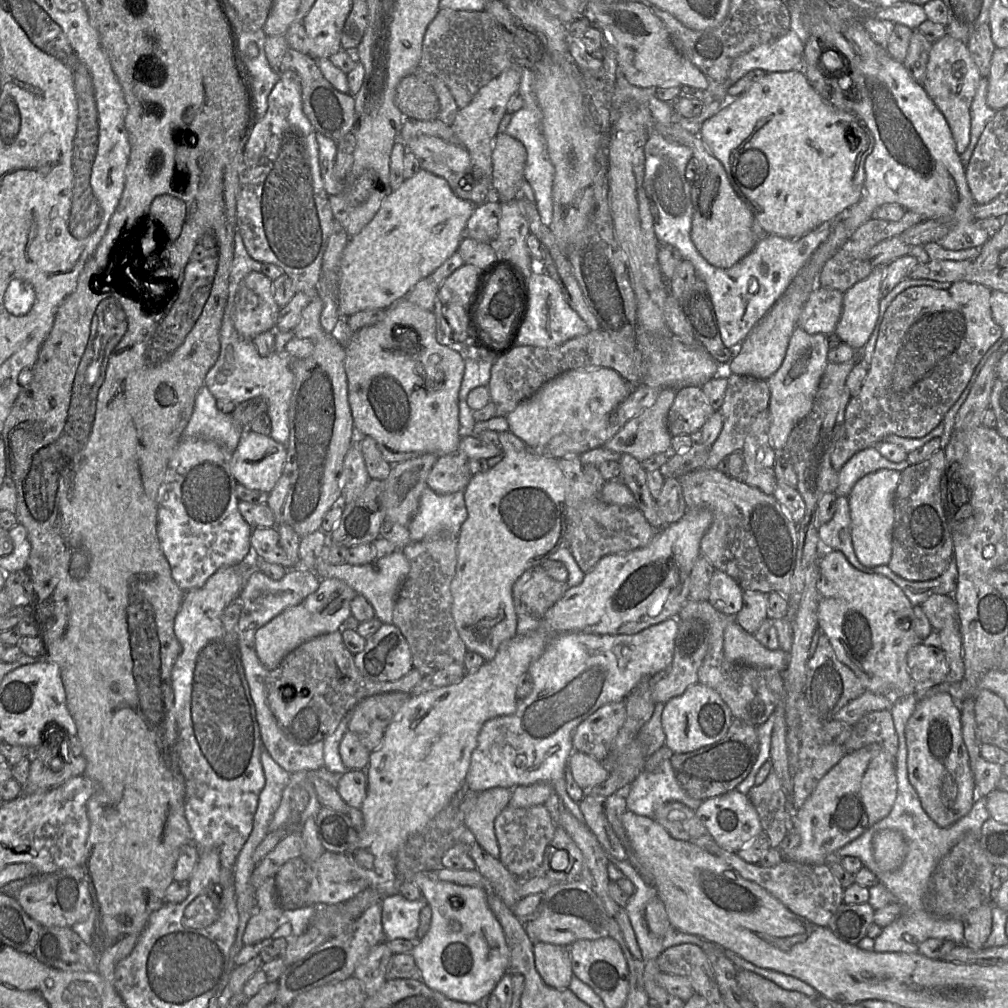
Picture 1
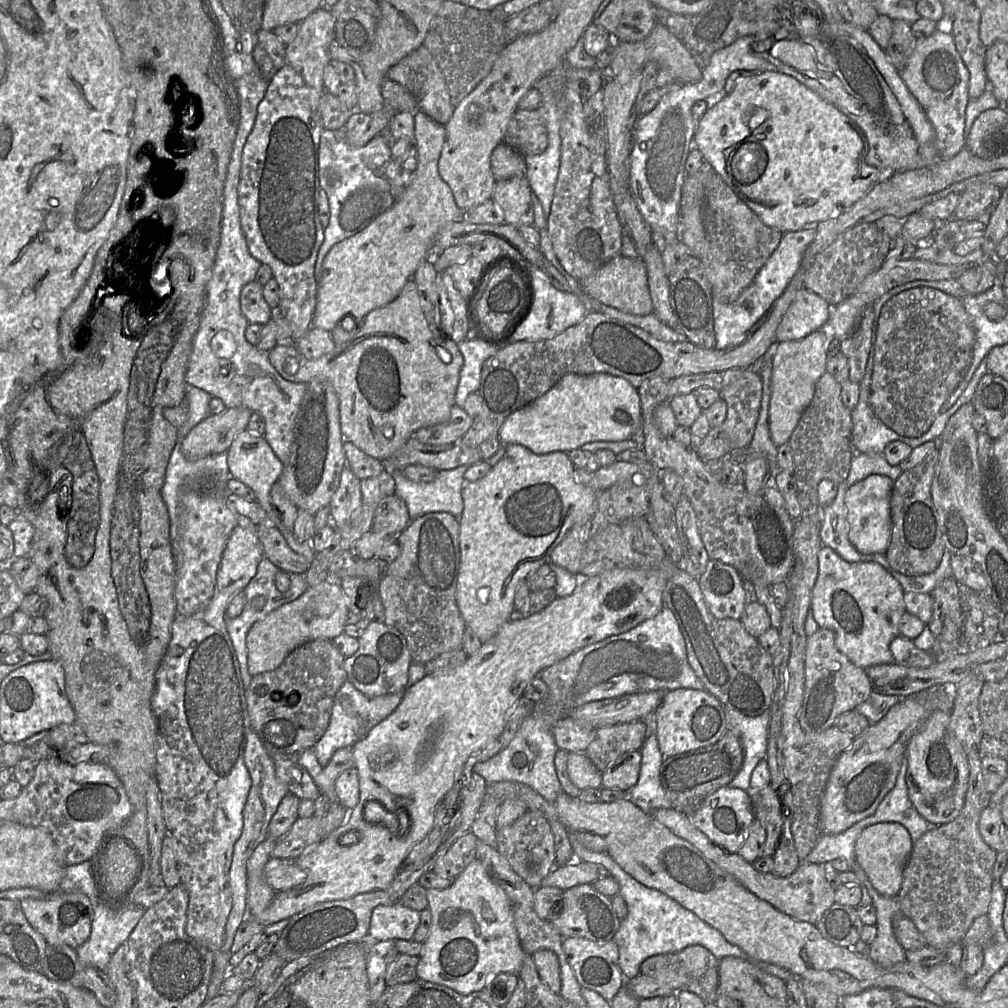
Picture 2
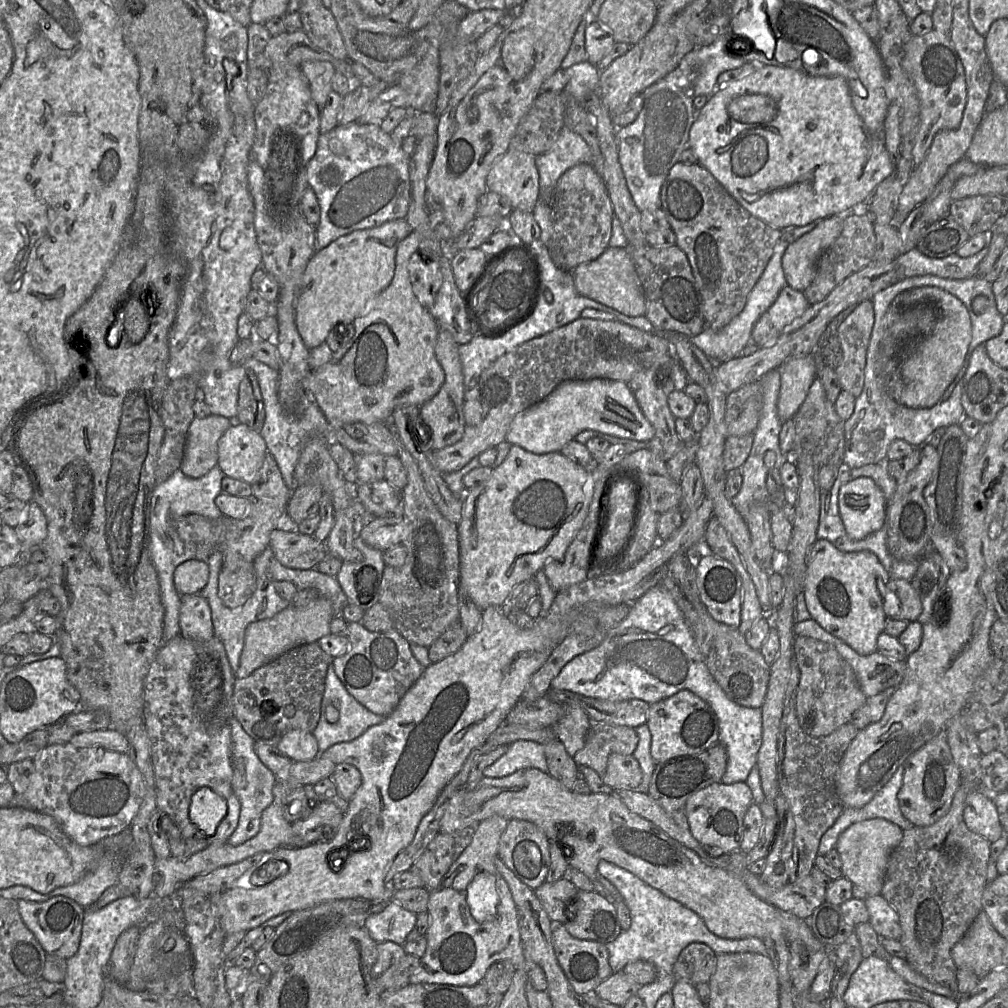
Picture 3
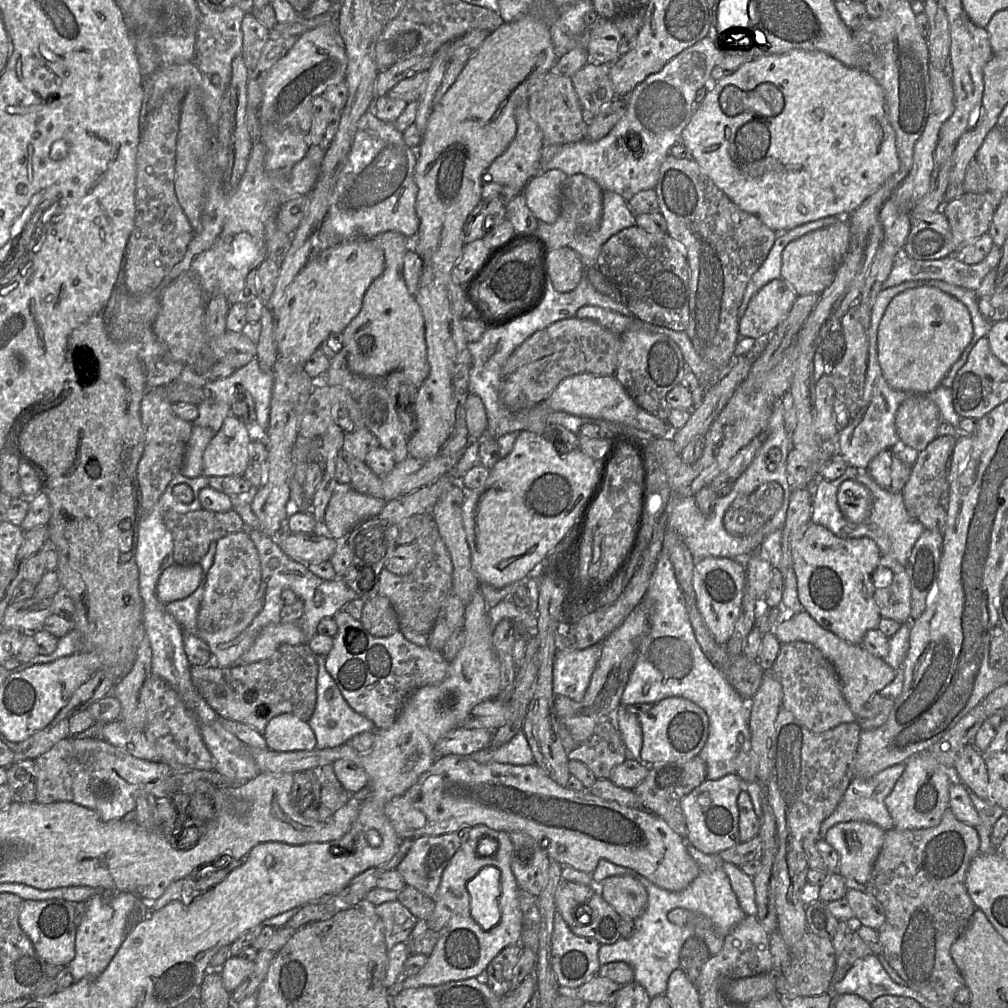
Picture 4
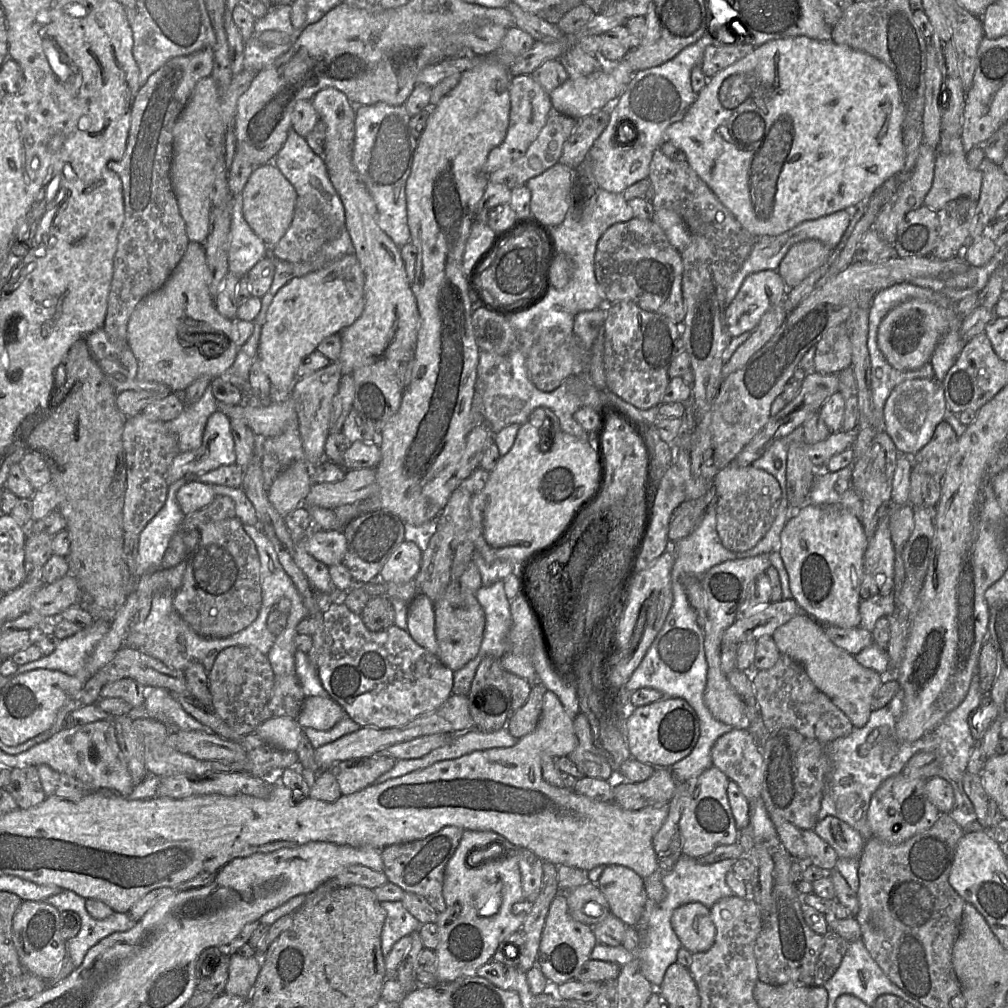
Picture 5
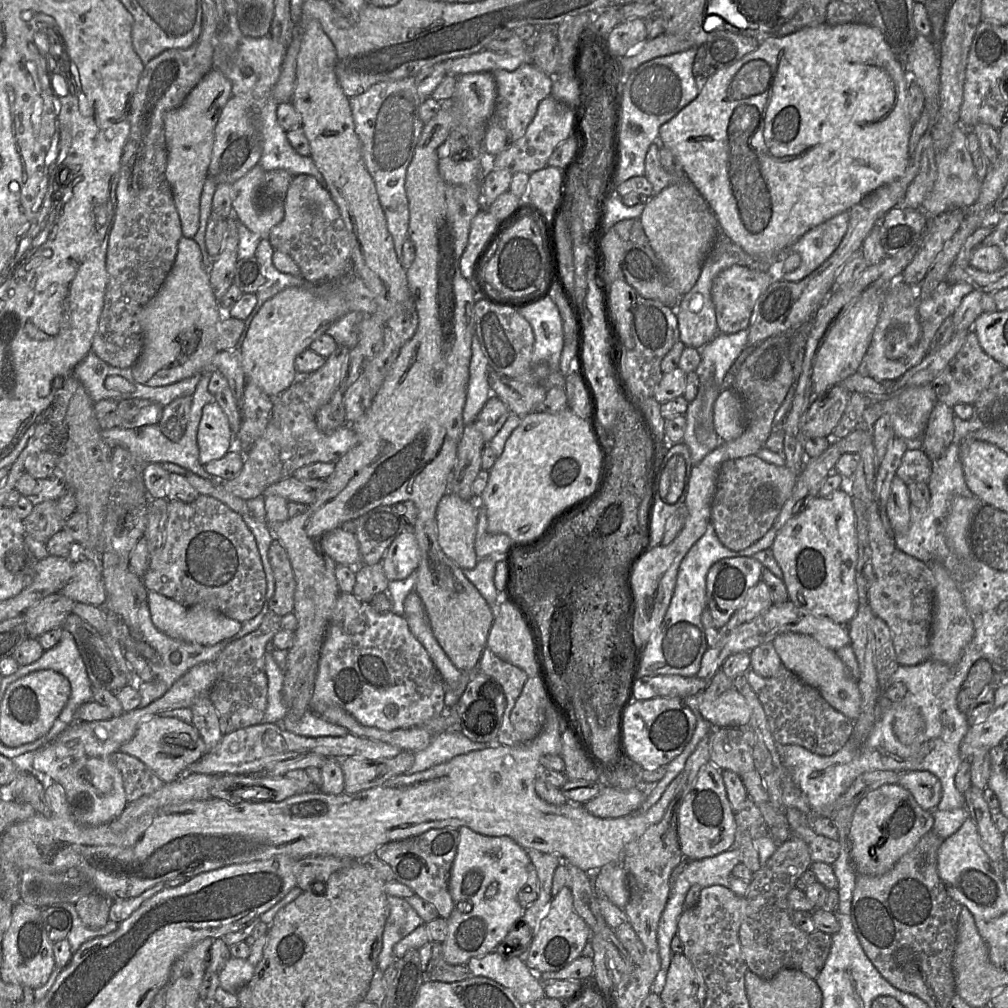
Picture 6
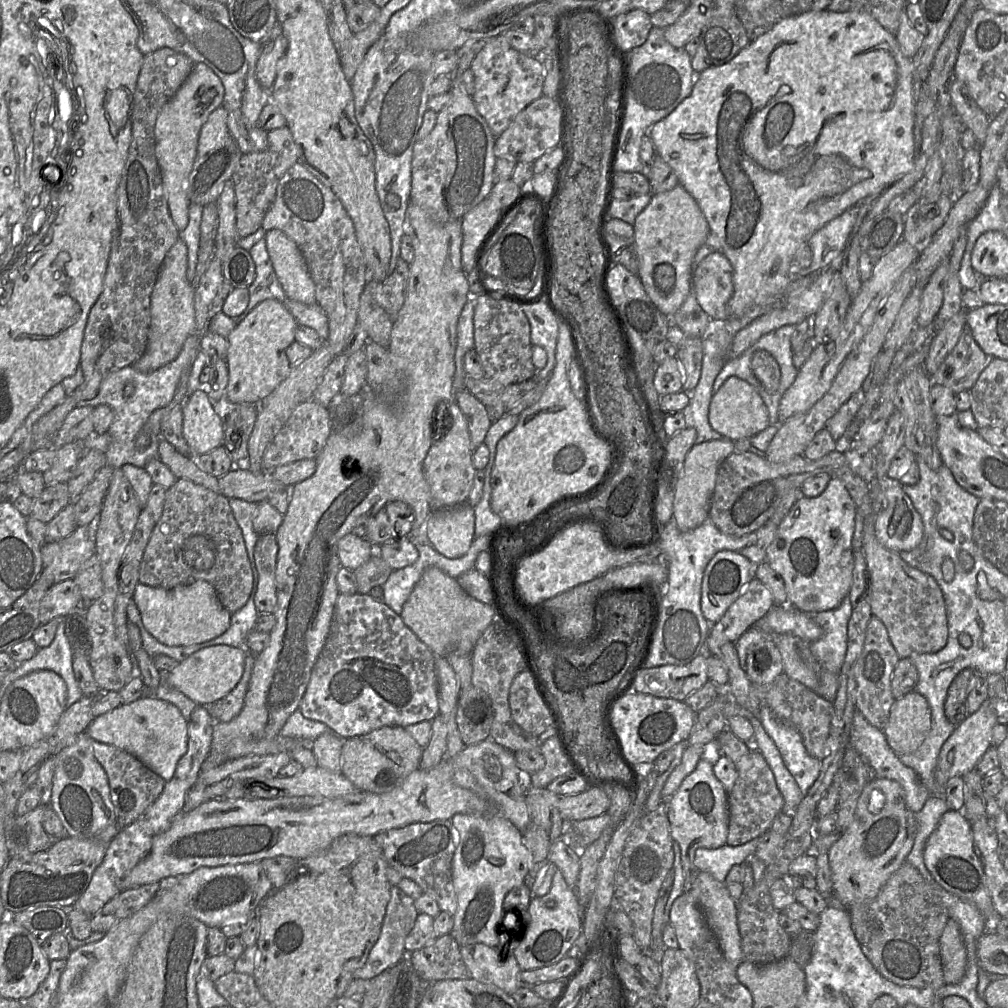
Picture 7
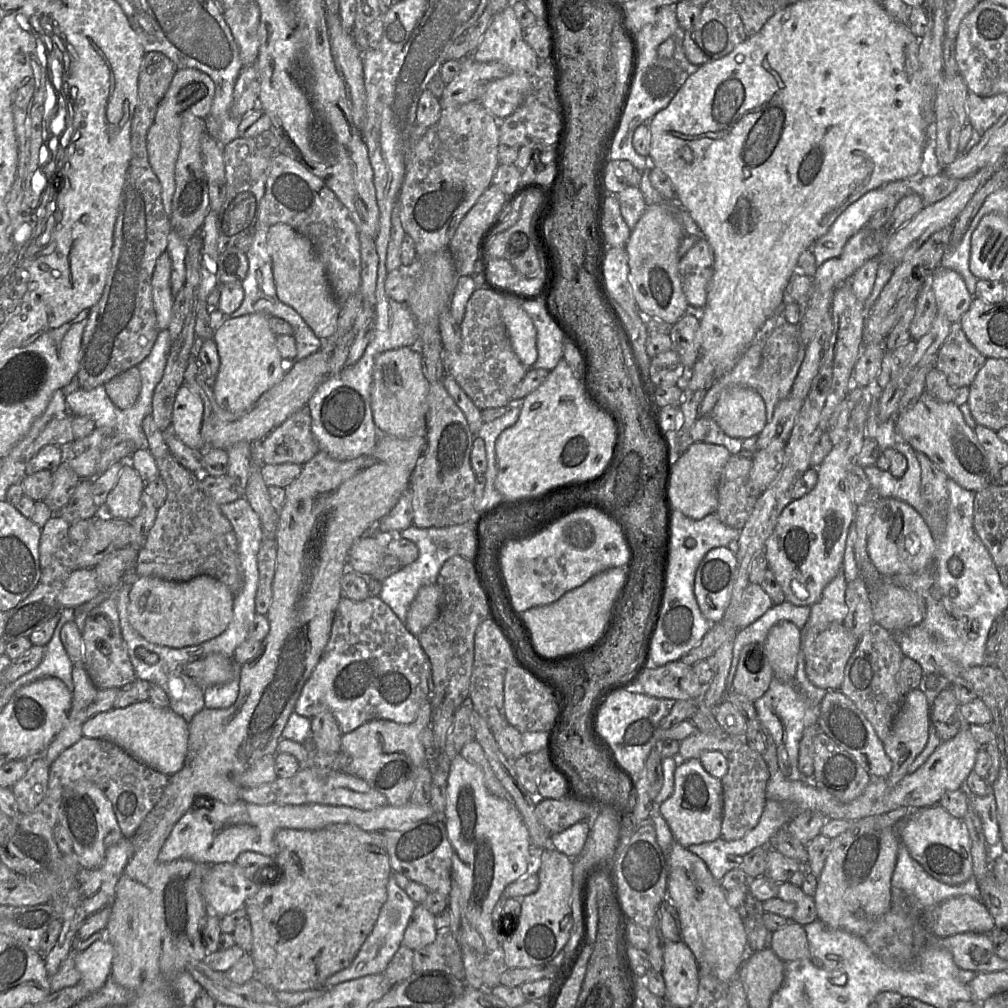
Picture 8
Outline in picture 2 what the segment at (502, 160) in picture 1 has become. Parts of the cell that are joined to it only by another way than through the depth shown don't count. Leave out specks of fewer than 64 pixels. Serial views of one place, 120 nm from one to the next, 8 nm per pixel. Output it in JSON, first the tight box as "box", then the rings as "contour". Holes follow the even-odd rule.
{"box":[491,141,525,181],"contour":[[[503,141],[491,154],[491,170],[496,181],[524,177],[525,157]]]}

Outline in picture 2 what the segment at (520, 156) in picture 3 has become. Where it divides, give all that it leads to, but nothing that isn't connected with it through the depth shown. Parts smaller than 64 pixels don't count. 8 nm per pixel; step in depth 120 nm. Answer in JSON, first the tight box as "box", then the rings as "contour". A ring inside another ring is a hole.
{"box":[493,176,534,229],"contour":[[[526,176],[496,182],[493,199],[503,209],[505,223],[517,229],[534,224],[532,194]]]}

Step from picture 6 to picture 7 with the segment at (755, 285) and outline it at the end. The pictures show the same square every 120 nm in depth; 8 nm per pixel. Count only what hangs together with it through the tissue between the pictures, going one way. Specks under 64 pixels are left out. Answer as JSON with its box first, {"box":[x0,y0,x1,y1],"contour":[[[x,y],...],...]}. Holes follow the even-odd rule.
{"box":[692,251,734,320],"contour":[[[720,251],[710,253],[696,267],[692,282],[703,311],[713,320],[728,319],[727,303],[734,291],[729,259]]]}

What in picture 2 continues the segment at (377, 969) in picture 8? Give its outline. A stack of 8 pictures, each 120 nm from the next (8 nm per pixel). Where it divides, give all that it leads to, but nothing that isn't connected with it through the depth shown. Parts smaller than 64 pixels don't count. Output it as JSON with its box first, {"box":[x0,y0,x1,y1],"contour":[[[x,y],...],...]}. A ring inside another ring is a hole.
{"box":[369,902,420,941],"contour":[[[400,902],[377,906],[371,915],[369,941],[412,940],[420,924],[420,912]]]}

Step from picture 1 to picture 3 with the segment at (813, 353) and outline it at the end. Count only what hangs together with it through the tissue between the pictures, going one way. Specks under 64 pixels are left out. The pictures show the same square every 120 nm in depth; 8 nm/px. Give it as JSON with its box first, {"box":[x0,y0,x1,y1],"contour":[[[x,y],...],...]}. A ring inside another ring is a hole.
{"box":[777,354,818,422],"contour":[[[812,354],[804,357],[791,356],[778,369],[781,375],[777,413],[784,422],[798,412],[818,372]]]}

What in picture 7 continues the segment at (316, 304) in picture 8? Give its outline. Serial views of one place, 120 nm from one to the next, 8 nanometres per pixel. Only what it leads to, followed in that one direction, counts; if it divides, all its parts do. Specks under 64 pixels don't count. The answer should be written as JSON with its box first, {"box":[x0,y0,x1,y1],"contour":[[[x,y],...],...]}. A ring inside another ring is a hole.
{"box":[265,229,316,305],"contour":[[[279,229],[267,231],[265,239],[273,268],[286,297],[306,305],[316,304],[315,285],[296,243]]]}

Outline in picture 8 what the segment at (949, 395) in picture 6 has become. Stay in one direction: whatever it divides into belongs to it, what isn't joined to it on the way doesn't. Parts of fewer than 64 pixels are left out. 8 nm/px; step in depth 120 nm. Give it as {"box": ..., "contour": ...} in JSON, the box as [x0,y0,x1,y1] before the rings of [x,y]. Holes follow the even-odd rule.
{"box":[935,322,987,388],"contour":[[[960,322],[952,323],[950,333],[940,347],[935,367],[943,372],[953,388],[970,388],[987,357],[968,340]]]}

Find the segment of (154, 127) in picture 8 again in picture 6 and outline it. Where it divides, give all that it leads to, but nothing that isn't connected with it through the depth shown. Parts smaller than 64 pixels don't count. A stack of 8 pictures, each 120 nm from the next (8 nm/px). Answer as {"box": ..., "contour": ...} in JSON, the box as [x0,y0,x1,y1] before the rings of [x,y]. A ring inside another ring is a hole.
{"box":[164,68,232,239],"contour":[[[212,68],[190,91],[184,102],[164,117],[167,145],[166,178],[180,217],[183,236],[193,239],[199,229],[200,199],[208,178],[214,130],[223,107],[232,96],[231,81]]]}

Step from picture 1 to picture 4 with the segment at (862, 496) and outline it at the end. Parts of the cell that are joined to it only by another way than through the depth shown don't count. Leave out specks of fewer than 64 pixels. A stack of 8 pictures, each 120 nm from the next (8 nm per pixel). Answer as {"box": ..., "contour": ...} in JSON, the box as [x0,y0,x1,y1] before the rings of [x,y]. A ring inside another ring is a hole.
{"box":[837,479,872,523],"contour":[[[855,479],[844,481],[837,491],[837,502],[843,516],[852,523],[862,523],[872,510],[870,490]]]}

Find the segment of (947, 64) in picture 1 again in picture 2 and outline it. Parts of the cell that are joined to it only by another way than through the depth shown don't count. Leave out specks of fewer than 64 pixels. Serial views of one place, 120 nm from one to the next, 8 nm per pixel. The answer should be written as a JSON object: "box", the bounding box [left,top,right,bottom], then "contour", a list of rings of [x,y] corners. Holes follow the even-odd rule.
{"box":[899,23,970,158],"contour":[[[939,23],[938,29],[932,35],[917,39],[913,52],[899,71],[907,88],[934,128],[936,148],[946,158],[955,156],[966,144],[964,129],[966,109],[970,100],[970,74],[945,23]]]}

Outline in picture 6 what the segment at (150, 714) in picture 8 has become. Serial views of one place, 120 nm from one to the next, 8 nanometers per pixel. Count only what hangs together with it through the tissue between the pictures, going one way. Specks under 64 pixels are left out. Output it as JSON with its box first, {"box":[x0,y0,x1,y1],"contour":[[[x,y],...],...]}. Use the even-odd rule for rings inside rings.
{"box":[120,716,207,783],"contour":[[[161,716],[142,721],[134,737],[123,744],[120,750],[137,757],[164,783],[184,775],[190,764],[207,753],[206,745],[196,727],[175,717]]]}

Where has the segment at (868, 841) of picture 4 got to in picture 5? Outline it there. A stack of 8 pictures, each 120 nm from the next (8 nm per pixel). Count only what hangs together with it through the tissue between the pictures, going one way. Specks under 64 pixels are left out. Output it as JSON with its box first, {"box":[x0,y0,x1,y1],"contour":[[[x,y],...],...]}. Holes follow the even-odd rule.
{"box":[813,816,866,858],"contour":[[[834,816],[817,820],[813,830],[835,850],[839,858],[859,858],[866,842],[858,831]]]}

